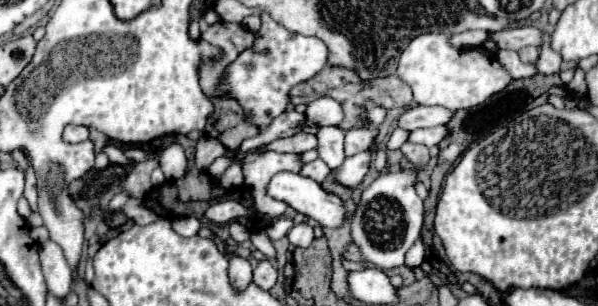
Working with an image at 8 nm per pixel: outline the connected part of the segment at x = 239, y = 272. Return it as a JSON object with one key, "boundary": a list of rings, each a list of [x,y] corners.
{"boundary":[[[231,254],[229,256],[229,280],[231,280],[231,284],[235,288],[243,290],[243,288],[247,288],[247,284],[251,284],[251,278],[253,278],[253,274],[251,274],[249,260],[245,260],[237,254]]]}

